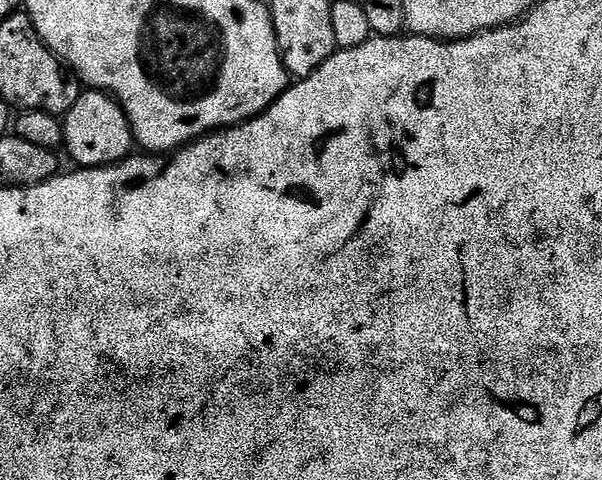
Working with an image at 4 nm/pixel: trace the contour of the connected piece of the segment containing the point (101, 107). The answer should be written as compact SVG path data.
M99 90L81 91L78 102L63 117L64 142L72 155L73 165L80 168L105 168L107 164L119 164L134 152L132 127L126 118L123 107L114 97Z

